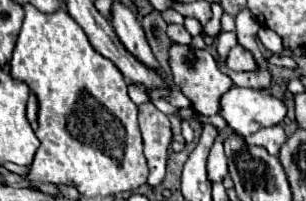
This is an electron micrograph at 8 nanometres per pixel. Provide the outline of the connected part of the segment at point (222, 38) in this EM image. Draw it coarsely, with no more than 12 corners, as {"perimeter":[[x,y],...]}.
{"perimeter":[[221,32],[217,38],[217,54],[225,60],[237,44],[235,32]]}

